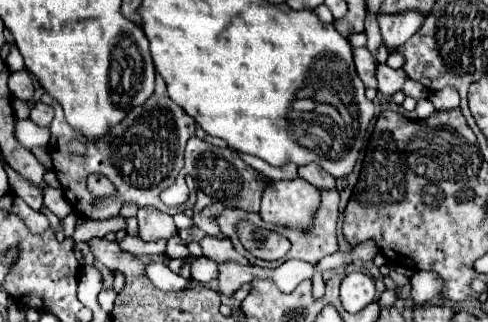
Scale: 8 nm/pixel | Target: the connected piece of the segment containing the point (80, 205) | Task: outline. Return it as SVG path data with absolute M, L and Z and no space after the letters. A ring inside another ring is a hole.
M156 75L154 95L144 105L134 107L124 121L114 125L102 139L96 139L96 141L86 139L80 131L68 125L68 121L64 119L64 111L54 97L44 93L40 101L54 107L54 121L50 125L52 137L48 143L48 153L52 157L52 165L58 175L58 181L62 183L62 191L70 201L70 205L74 207L74 213L80 213L86 219L108 219L118 215L122 203L136 203L138 207L156 207L160 211L170 211L160 201L160 191L170 187L176 175L182 171L184 143L194 135L196 125L194 125L194 119L168 97L166 83L160 75ZM70 139L78 139L88 147L86 157L76 157L68 153ZM90 173L106 175L120 191L120 197L94 199L86 189L86 177Z

